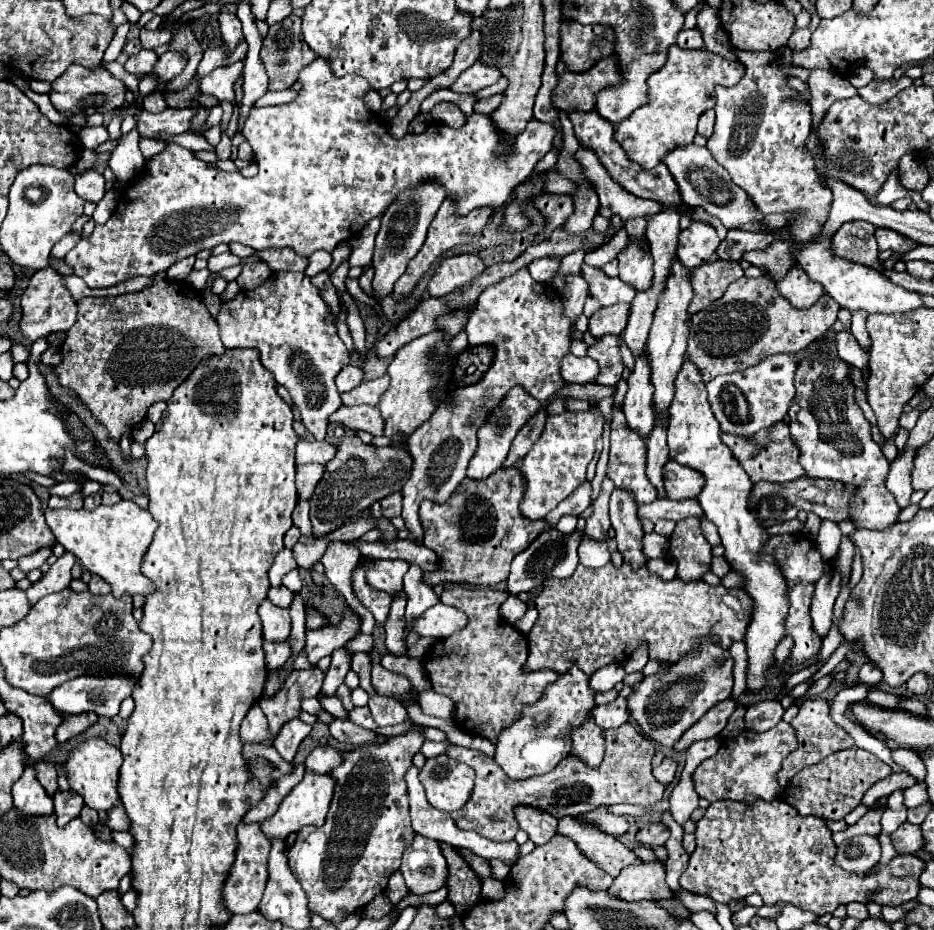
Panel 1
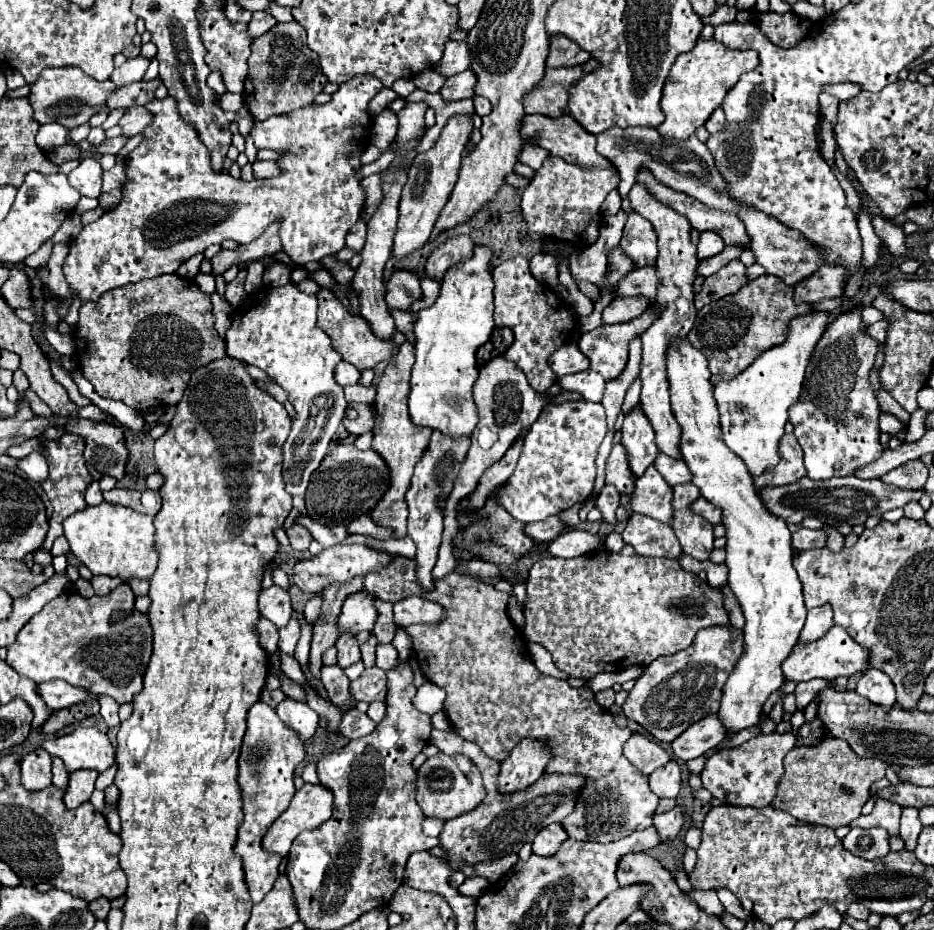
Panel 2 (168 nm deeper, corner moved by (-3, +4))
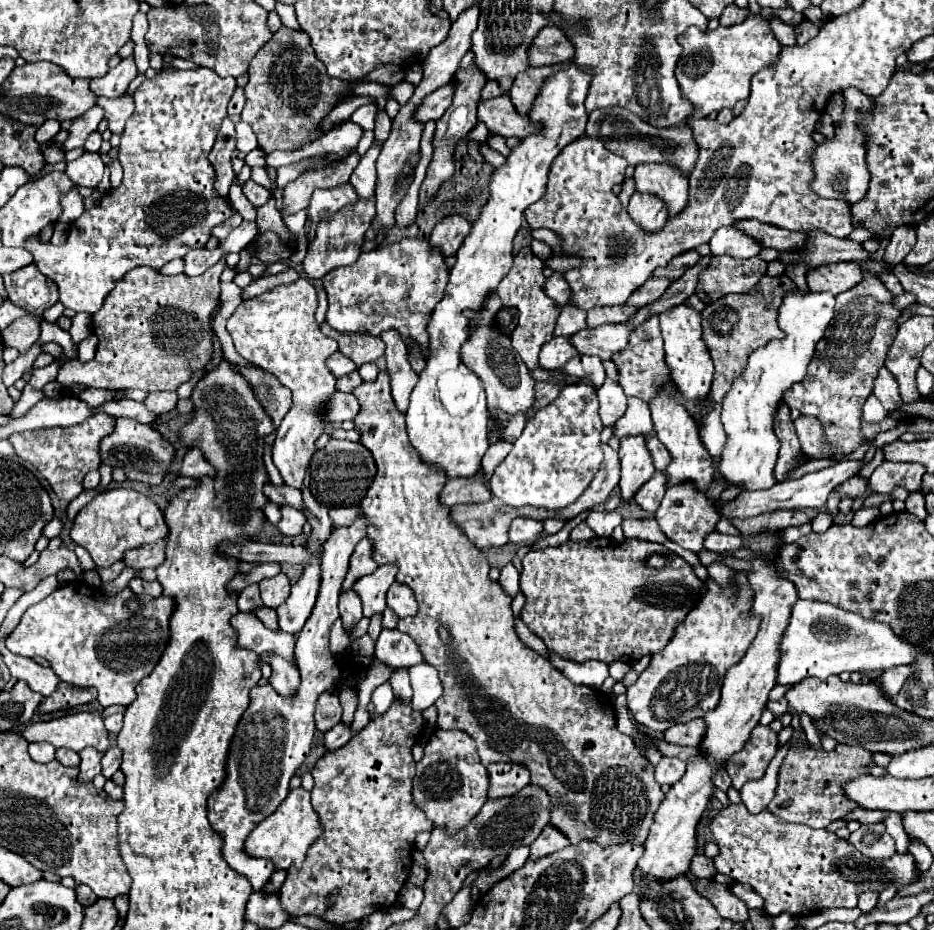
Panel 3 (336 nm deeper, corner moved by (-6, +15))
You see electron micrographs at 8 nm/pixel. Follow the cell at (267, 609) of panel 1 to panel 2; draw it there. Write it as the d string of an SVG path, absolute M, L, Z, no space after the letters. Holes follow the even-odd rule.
M279 586L263 590L259 596L259 612L267 620L271 620L277 628L283 628L283 624L287 624L287 620L291 620L293 616L289 594Z

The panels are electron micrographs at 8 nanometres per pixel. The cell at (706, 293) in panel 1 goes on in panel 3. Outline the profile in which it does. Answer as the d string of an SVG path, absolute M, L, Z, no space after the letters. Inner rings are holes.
M728 255L712 257L706 269L698 275L696 295L704 301L718 301L728 293L746 293L750 291L760 277L766 275L766 261L760 257L754 259L734 259Z

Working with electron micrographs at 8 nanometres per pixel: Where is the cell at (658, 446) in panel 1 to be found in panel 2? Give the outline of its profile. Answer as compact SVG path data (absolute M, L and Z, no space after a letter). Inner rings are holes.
M651 466L635 482L635 492L631 498L633 512L647 514L663 524L671 524L673 512L673 488L659 476L657 468Z

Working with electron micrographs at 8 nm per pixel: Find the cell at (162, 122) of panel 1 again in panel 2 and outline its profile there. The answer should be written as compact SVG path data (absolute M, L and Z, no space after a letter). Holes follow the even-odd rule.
M135 106L135 108L127 108L125 116L119 120L119 126L123 126L125 136L135 136L143 132L143 128L147 128L149 122L151 122L151 114L147 112L147 108Z

